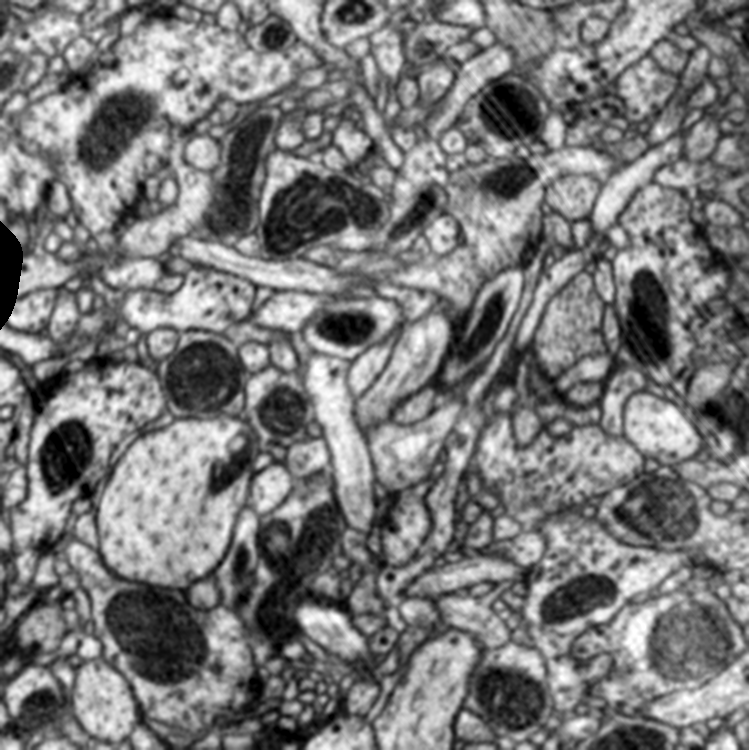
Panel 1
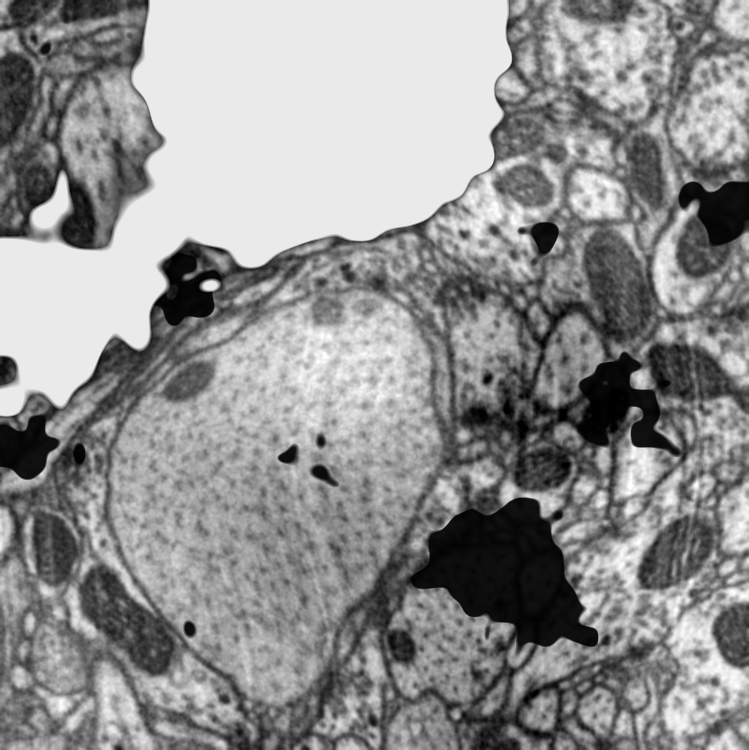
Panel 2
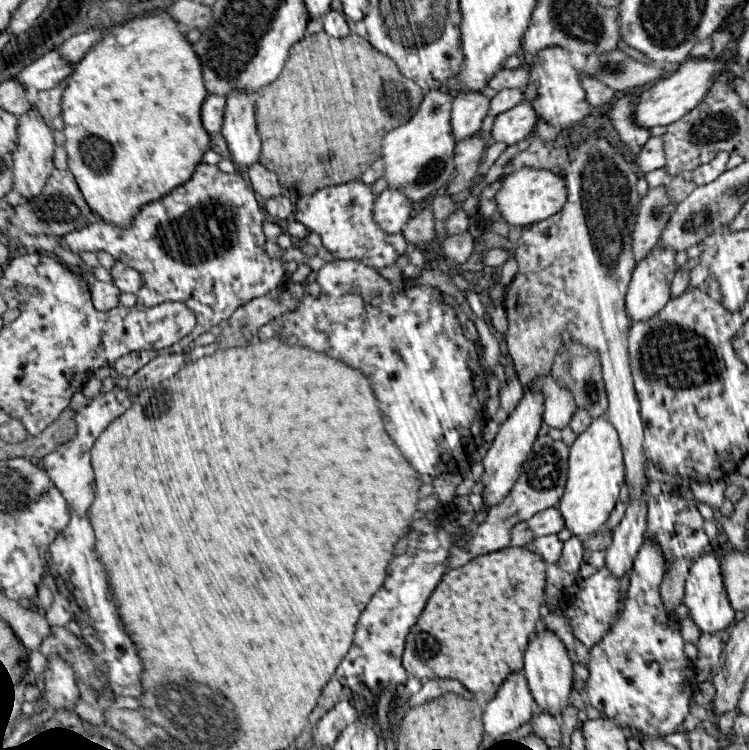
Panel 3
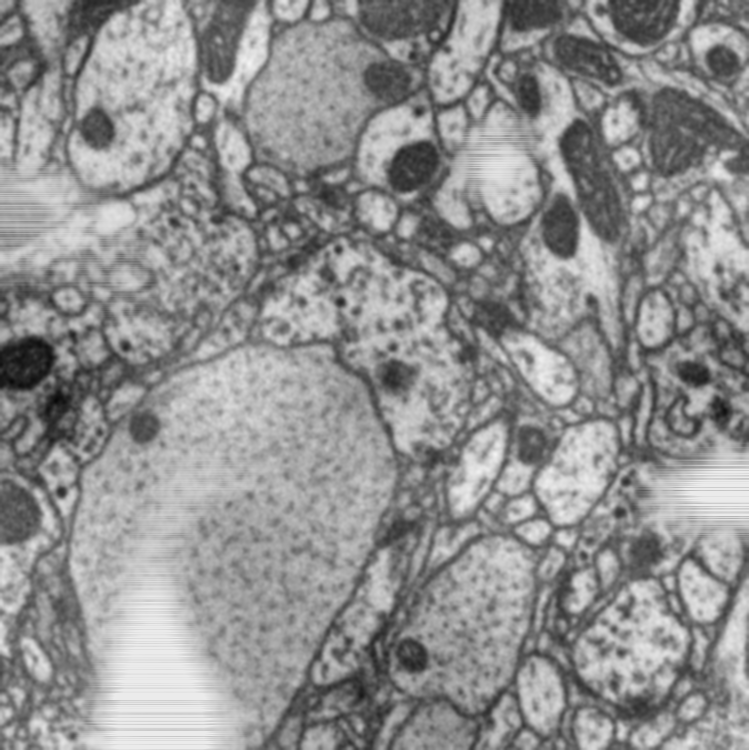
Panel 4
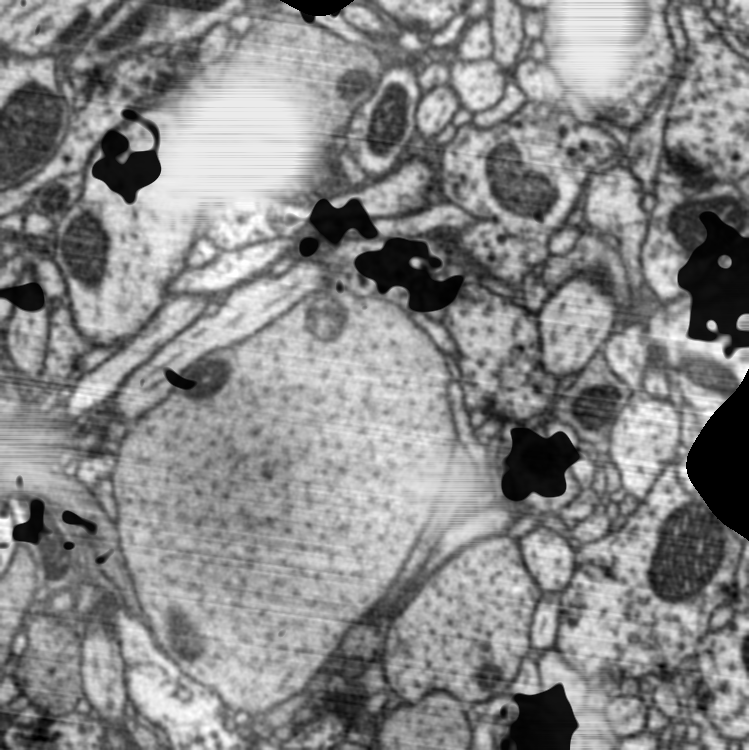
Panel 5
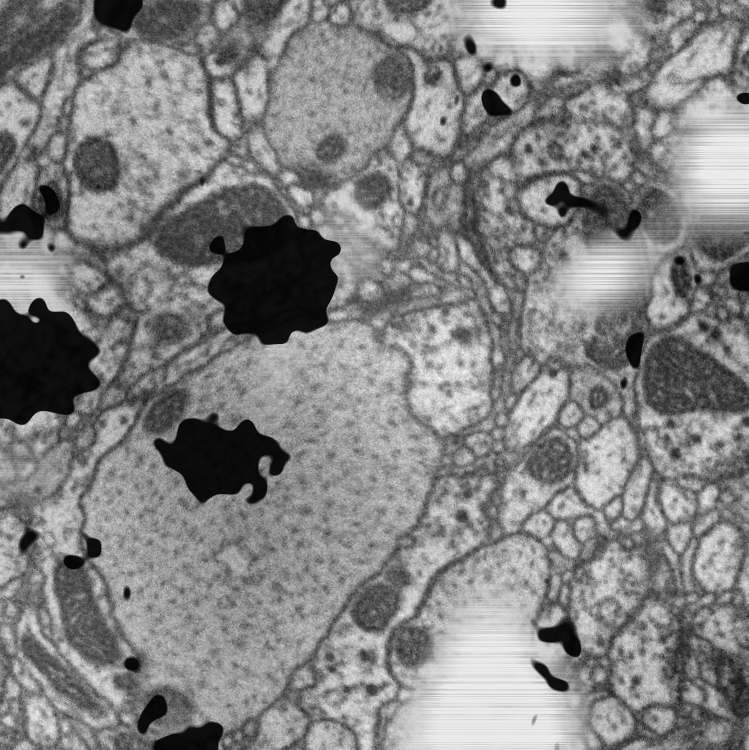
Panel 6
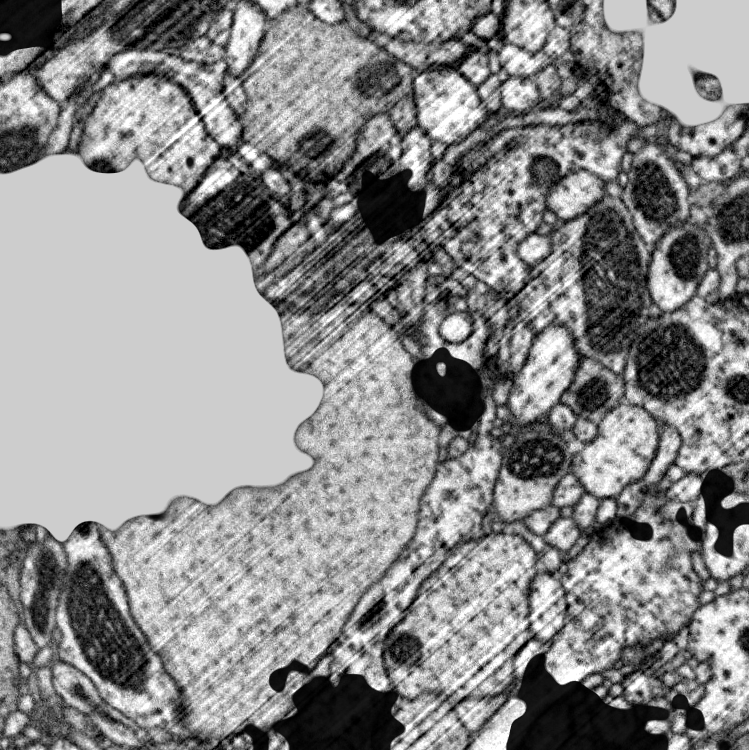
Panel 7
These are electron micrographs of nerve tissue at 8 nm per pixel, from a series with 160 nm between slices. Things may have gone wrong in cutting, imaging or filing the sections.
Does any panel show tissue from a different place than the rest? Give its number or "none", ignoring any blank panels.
1

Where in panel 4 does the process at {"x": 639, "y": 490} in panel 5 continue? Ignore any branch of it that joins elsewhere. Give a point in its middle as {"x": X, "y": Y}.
{"x": 586, "y": 458}

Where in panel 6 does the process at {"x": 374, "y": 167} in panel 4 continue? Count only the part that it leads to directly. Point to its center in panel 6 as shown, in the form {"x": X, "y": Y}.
{"x": 433, "y": 120}

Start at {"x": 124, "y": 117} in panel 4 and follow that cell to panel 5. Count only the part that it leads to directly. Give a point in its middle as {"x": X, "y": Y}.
{"x": 127, "y": 237}

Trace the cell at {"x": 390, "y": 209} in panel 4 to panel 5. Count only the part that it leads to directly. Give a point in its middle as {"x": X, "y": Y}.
{"x": 436, "y": 107}

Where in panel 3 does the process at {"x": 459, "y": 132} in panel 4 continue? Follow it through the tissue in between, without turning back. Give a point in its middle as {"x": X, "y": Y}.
{"x": 470, "y": 109}

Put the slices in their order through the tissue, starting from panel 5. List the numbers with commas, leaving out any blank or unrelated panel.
5, 2, 7, 6, 3, 4

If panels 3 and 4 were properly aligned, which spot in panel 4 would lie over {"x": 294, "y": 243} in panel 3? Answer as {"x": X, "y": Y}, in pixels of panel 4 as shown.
{"x": 293, "y": 227}

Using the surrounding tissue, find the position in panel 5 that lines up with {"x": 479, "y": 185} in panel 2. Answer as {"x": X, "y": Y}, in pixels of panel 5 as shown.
{"x": 489, "y": 189}

